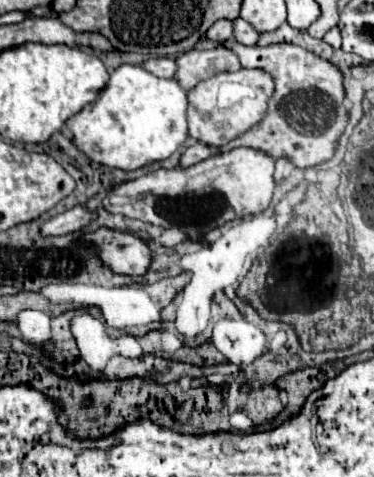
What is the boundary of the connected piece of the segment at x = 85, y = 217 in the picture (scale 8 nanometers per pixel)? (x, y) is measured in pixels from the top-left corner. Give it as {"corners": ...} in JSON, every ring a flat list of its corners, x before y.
{"corners":[[75,205,73,209,51,217,43,227,41,227,41,235,67,235,67,233,75,233,81,231,83,227,87,227,93,219,97,219,97,211,89,211,85,205]]}

